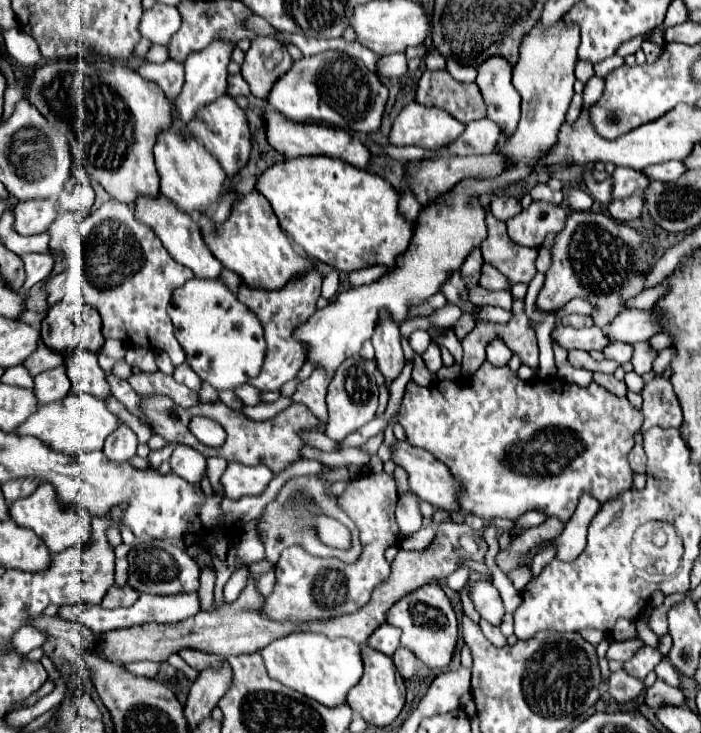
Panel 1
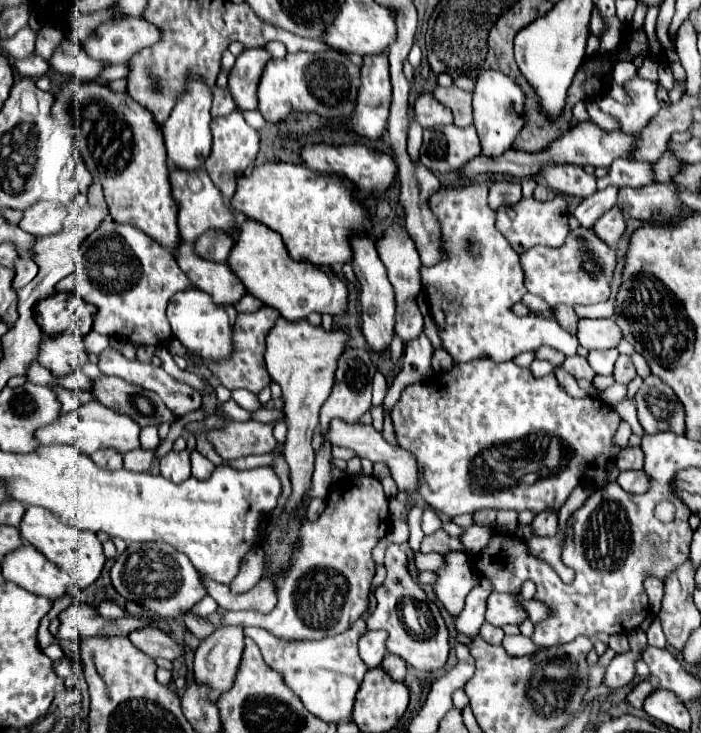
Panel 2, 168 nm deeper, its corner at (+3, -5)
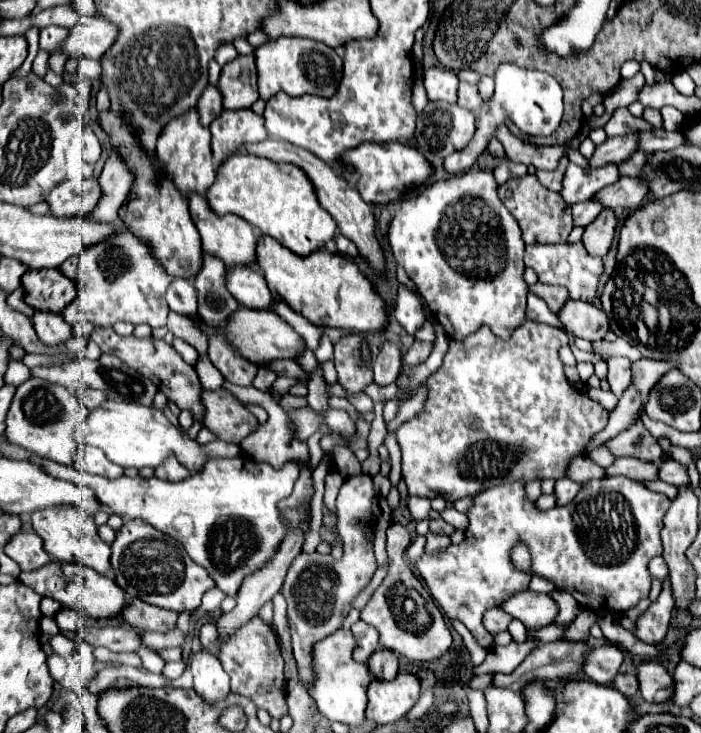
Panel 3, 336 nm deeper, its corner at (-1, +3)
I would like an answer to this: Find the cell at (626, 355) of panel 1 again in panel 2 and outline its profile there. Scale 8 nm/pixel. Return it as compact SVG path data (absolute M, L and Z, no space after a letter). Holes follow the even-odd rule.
M616 349L607 350L590 350L588 355L588 361L592 365L592 369L598 373L598 375L606 375L606 373L612 373L614 365L619 357L619 352ZM606 367L606 371L602 371Z

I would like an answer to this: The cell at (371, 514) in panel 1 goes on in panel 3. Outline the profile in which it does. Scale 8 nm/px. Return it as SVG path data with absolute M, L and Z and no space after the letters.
M356 475L344 479L344 485L340 487L336 509L338 509L338 533L344 541L344 555L340 561L334 561L330 555L298 555L292 561L292 567L286 573L284 579L284 599L288 603L288 625L292 633L292 647L294 657L298 663L298 673L304 683L304 689L310 691L310 685L314 681L314 669L312 669L312 649L318 641L332 635L340 629L344 617L352 609L352 599L370 583L374 571L376 571L376 559L372 545L366 541L366 525L374 519L372 513L372 499L376 497L372 487L370 475Z

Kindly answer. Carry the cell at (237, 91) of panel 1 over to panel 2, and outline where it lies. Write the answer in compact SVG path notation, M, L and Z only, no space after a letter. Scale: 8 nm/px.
M214 87L212 89L214 93L214 101L212 101L212 117L220 117L220 115L228 115L236 109L236 103L234 103L234 97L230 93L228 87Z

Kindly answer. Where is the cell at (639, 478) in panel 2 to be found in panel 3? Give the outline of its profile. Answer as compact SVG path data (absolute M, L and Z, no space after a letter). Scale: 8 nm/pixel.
M616 459L610 467L606 467L606 475L624 475L636 481L652 481L658 479L658 467L652 463L638 463L636 459Z

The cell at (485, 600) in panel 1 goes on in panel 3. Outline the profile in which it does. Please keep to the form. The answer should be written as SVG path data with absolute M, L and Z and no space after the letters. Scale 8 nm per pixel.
M522 591L500 605L508 615L520 619L528 629L540 629L552 625L558 615L558 605L550 595Z

